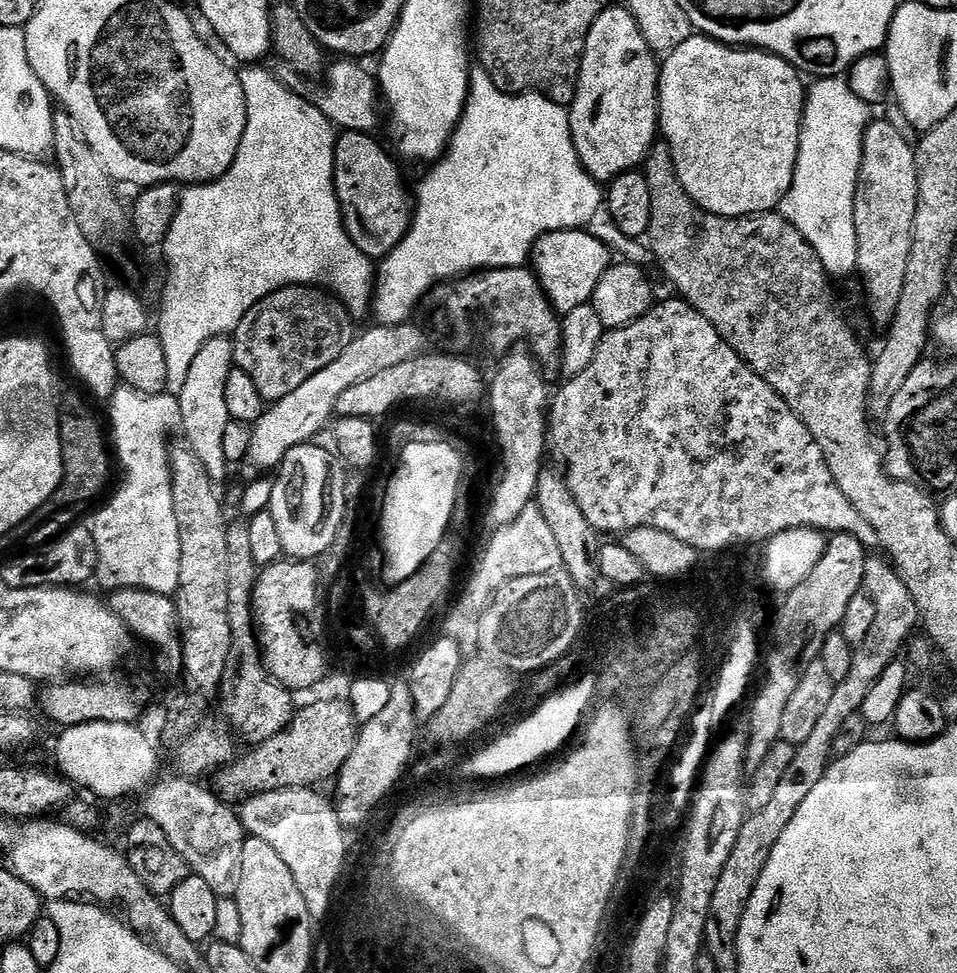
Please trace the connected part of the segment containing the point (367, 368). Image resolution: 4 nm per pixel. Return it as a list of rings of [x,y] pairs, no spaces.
[[[416,322],[397,324],[394,328],[371,327],[353,336],[346,350],[342,350],[342,354],[338,354],[338,358],[334,358],[326,370],[318,370],[318,374],[298,386],[298,390],[265,407],[262,418],[258,418],[252,428],[246,464],[257,468],[260,474],[279,469],[280,463],[290,450],[294,450],[294,446],[311,442],[320,430],[329,427],[336,416],[338,398],[342,398],[350,386],[358,386],[358,382],[366,382],[366,378],[374,378],[374,374],[382,374],[382,370],[390,370],[401,362],[410,362],[416,356],[425,355],[424,332]]]

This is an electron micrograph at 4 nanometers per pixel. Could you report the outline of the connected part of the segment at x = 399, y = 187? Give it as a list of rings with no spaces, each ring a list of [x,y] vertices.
[[[341,131],[336,137],[334,150],[334,186],[341,206],[341,218],[344,220],[354,246],[358,246],[358,250],[362,250],[362,254],[366,254],[373,262],[379,262],[385,256],[389,256],[402,242],[402,238],[406,238],[414,215],[414,200],[410,192],[408,196],[404,176],[396,165],[397,157],[391,151],[388,153],[375,140],[376,138],[375,135],[366,132]]]

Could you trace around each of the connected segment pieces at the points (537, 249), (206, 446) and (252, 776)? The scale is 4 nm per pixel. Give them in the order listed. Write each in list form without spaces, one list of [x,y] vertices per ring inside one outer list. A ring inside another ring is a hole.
[[[567,228],[564,232],[547,232],[532,247],[530,257],[530,267],[540,280],[546,298],[560,314],[589,303],[602,274],[606,274],[612,263],[614,256],[611,250],[598,237],[591,236],[588,230],[579,228]]]
[[[231,339],[208,340],[206,346],[198,350],[194,363],[190,365],[190,374],[186,374],[186,386],[182,386],[178,393],[180,423],[182,433],[188,439],[185,440],[187,447],[202,458],[202,466],[206,466],[213,482],[220,482],[224,468],[229,467],[222,447],[222,434],[226,434],[226,426],[230,422],[226,410],[226,378],[230,378],[233,367]]]
[[[347,699],[316,700],[293,715],[291,724],[274,738],[255,745],[248,753],[237,755],[231,764],[217,768],[211,777],[211,787],[229,806],[283,788],[312,788],[323,780],[335,781],[346,758],[356,745],[358,723]]]

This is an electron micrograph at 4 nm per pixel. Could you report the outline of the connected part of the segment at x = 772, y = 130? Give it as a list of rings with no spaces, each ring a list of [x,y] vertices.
[[[694,34],[682,46],[672,49],[663,57],[660,64],[660,110],[658,113],[658,132],[663,143],[672,151],[674,166],[686,194],[702,210],[719,216],[753,216],[763,212],[777,211],[788,197],[790,186],[794,182],[794,170],[798,162],[800,149],[800,127],[804,121],[804,101],[806,99],[806,84],[803,84],[801,73],[793,64],[788,64],[782,58],[771,52],[724,44],[721,40],[711,40],[703,34]]]

